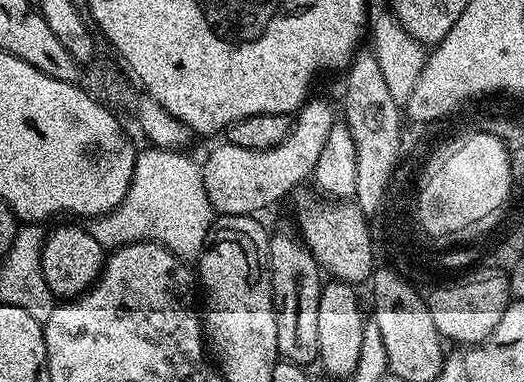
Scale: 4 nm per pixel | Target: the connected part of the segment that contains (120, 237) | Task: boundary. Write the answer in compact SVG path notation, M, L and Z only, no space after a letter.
M143 148L136 159L136 167L132 175L132 183L128 187L128 195L110 213L93 218L88 228L91 235L107 251L119 249L132 241L154 241L171 249L175 255L183 259L197 259L202 256L203 249L207 248L211 228L216 220L214 209L210 206L208 195L204 191L202 166L196 160L185 157L185 152L177 149Z

